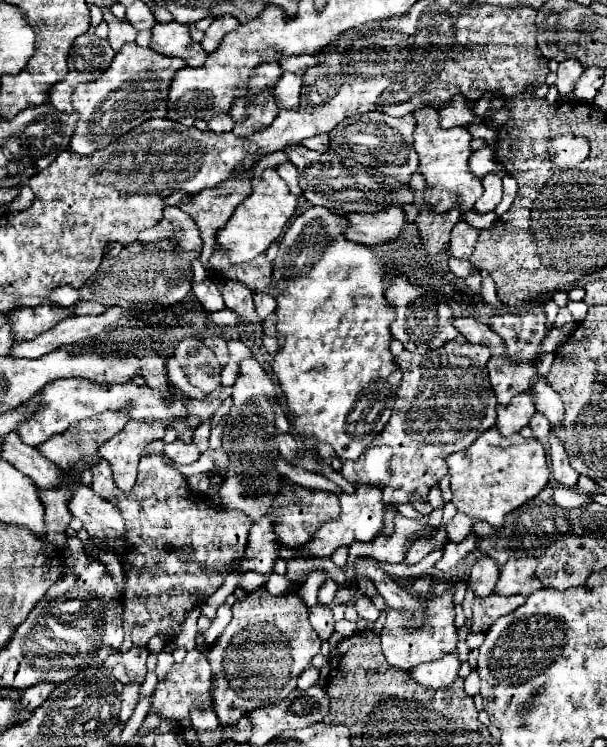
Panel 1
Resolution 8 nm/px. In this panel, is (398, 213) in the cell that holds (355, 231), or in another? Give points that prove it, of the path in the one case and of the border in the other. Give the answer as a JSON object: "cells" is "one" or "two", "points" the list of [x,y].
{"cells":"one","points":[[376,224]]}

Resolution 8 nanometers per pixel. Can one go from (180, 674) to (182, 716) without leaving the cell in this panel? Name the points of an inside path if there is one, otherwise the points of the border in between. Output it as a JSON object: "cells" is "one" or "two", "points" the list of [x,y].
{"cells":"one","points":[[183,707]]}

